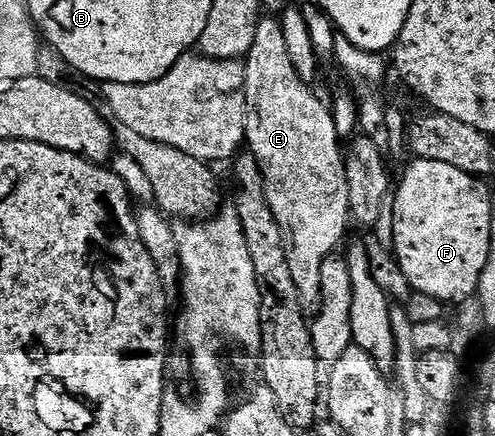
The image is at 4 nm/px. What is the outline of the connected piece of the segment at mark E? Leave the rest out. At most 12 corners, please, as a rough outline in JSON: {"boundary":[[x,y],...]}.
{"boundary":[[274,16],[244,62],[249,153],[298,295],[351,225],[331,107]]}

